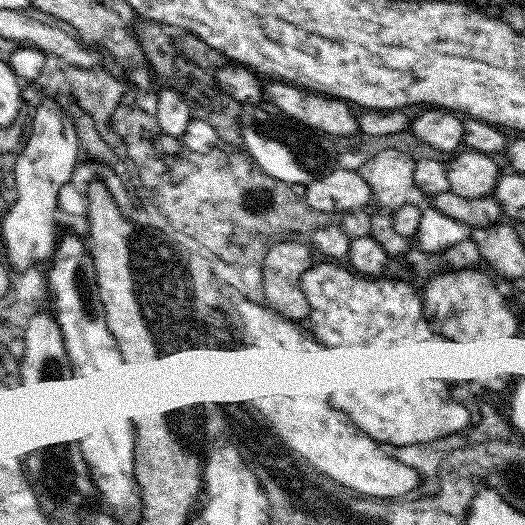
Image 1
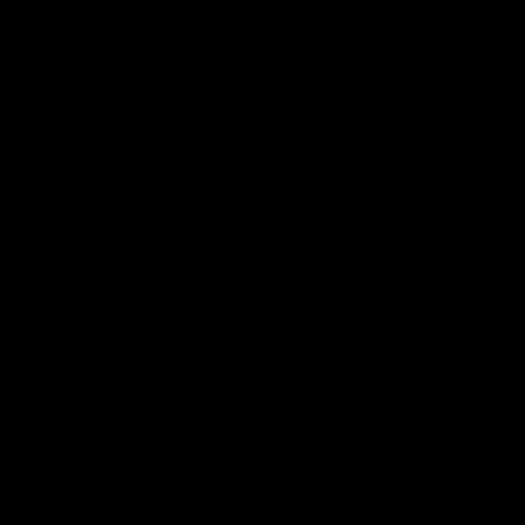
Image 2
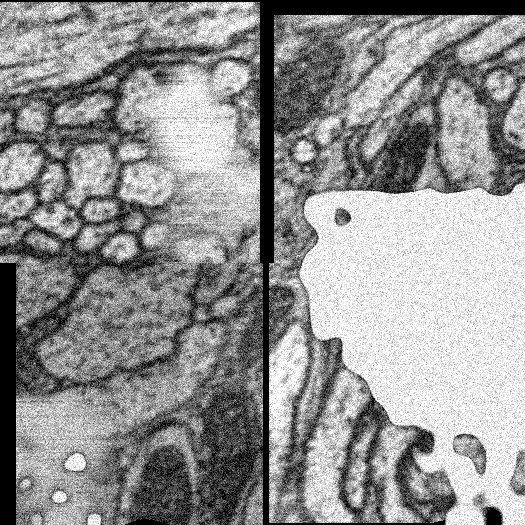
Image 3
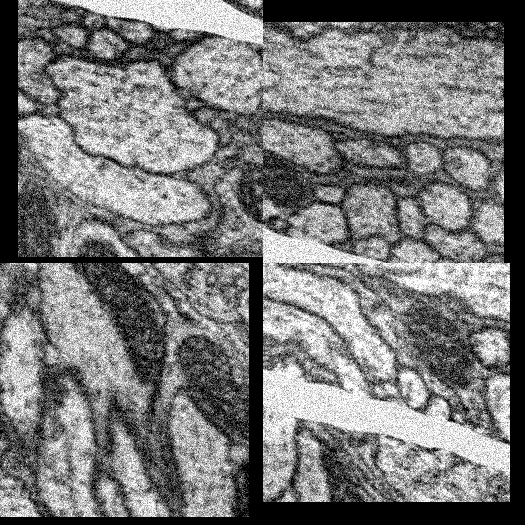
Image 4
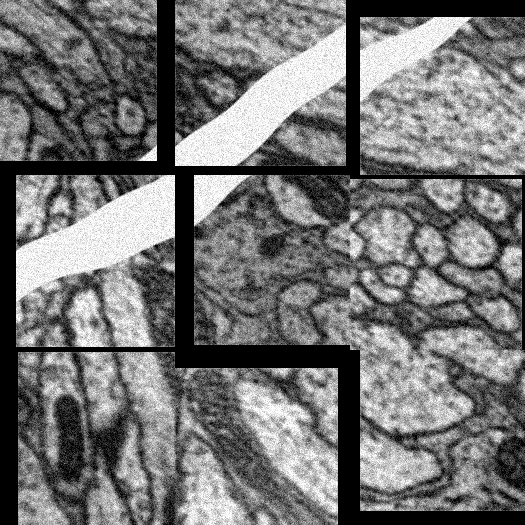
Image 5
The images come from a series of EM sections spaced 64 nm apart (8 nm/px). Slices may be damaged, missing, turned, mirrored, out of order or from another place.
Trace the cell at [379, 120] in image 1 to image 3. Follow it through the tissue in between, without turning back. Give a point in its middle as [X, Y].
[77, 112]

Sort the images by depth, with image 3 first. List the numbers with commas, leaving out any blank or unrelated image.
3, 4, 5, 1

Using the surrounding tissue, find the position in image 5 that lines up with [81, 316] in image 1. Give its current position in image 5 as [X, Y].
[95, 359]

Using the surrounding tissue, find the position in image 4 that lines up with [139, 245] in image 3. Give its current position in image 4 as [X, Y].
[92, 45]

